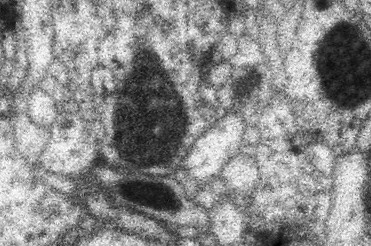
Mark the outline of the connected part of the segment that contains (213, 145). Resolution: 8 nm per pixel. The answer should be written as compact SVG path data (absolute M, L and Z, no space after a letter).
M229 112L225 118L217 120L189 148L183 160L187 176L201 182L219 176L223 166L239 152L243 130L243 119L237 112Z

